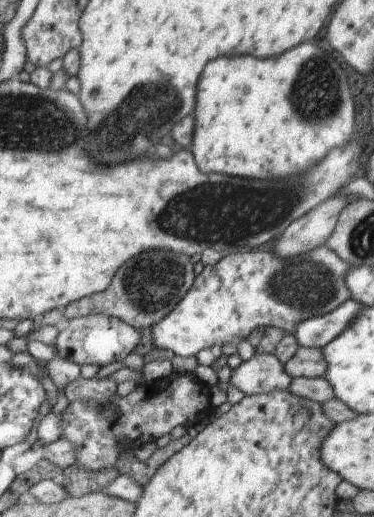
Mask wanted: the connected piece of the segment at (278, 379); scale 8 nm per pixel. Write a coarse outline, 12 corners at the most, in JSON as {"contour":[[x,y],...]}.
{"contour":[[256,353],[233,371],[246,395],[287,390],[292,379],[274,353]]}

